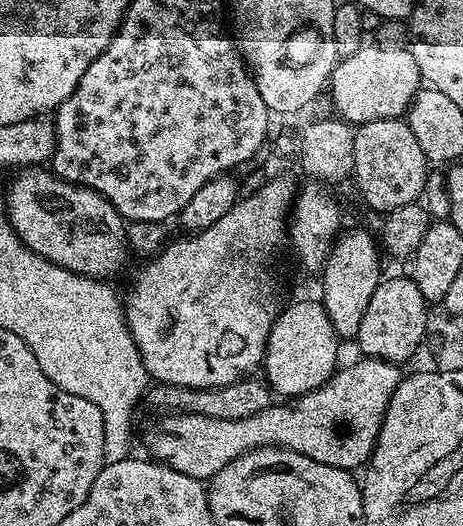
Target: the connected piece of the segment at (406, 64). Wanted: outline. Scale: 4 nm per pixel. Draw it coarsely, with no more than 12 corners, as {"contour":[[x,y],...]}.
{"contour":[[364,44],[332,69],[349,124],[404,118],[422,89],[411,49]]}

